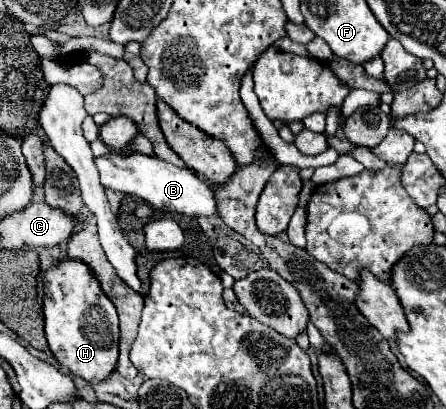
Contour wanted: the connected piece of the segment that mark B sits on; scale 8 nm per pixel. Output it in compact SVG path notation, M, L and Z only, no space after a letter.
M108 152L96 158L96 168L100 172L100 184L110 190L120 190L122 194L134 194L150 204L158 212L180 212L188 216L210 216L216 214L216 202L212 190L190 170L172 166L156 156L144 156L138 152Z

